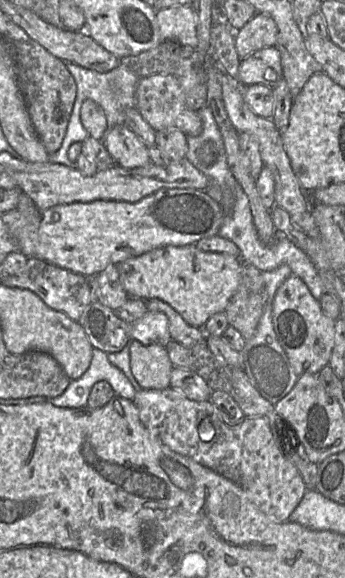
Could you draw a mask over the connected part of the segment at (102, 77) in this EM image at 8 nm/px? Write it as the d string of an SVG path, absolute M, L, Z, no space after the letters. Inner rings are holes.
M64 61L63 63L75 81L76 96L62 143L57 151L50 154L49 161L63 164L70 168L76 168L75 162L69 160L67 152L72 143L82 142L85 138L90 136L80 120L80 108L83 101L91 99L101 106L105 113L108 129L116 125L125 124L126 110L129 108L135 108L135 92L140 77L123 63L120 63L117 67L107 72L93 71L72 62Z

